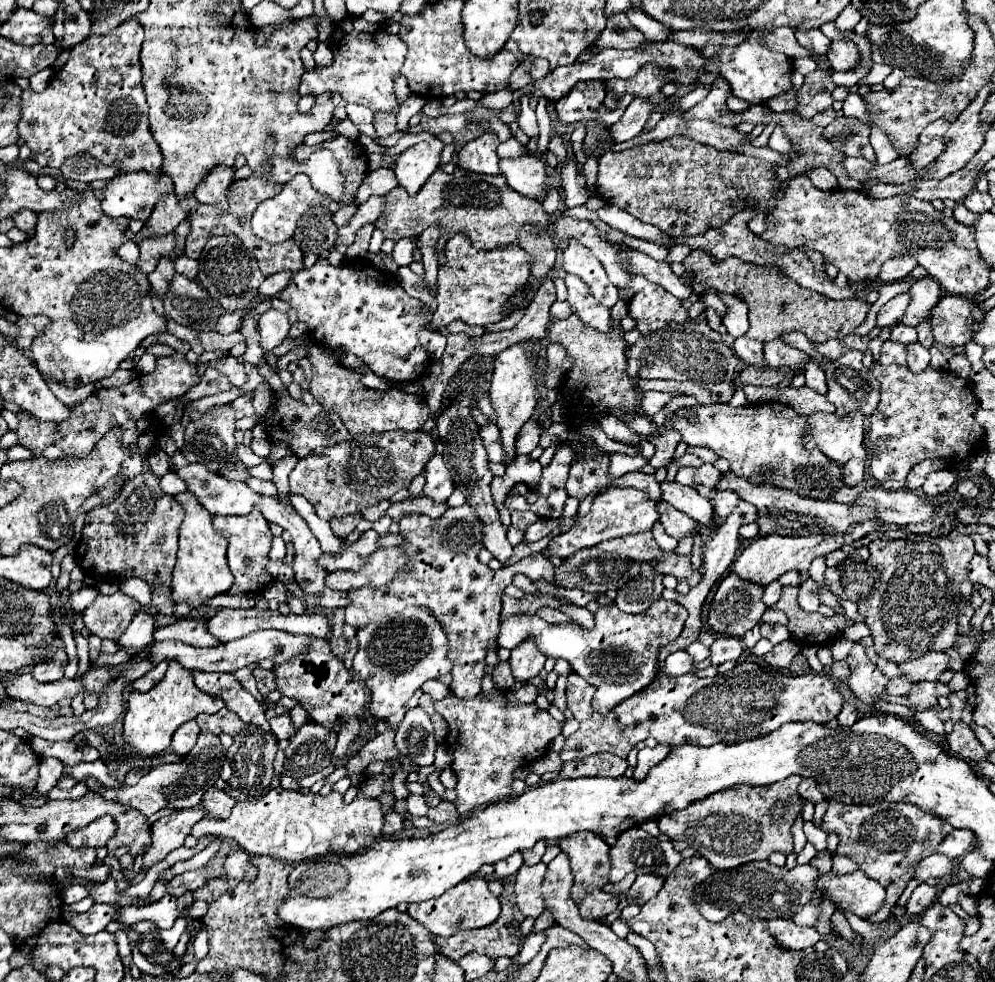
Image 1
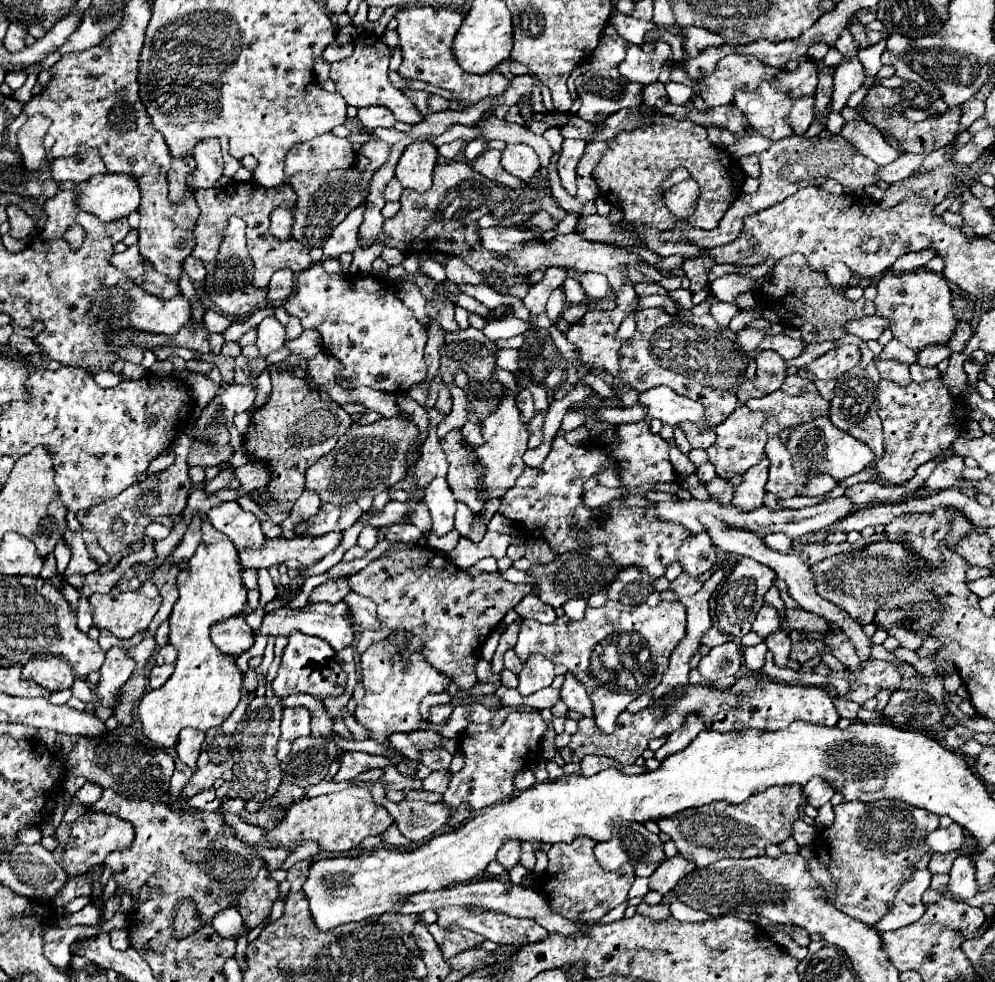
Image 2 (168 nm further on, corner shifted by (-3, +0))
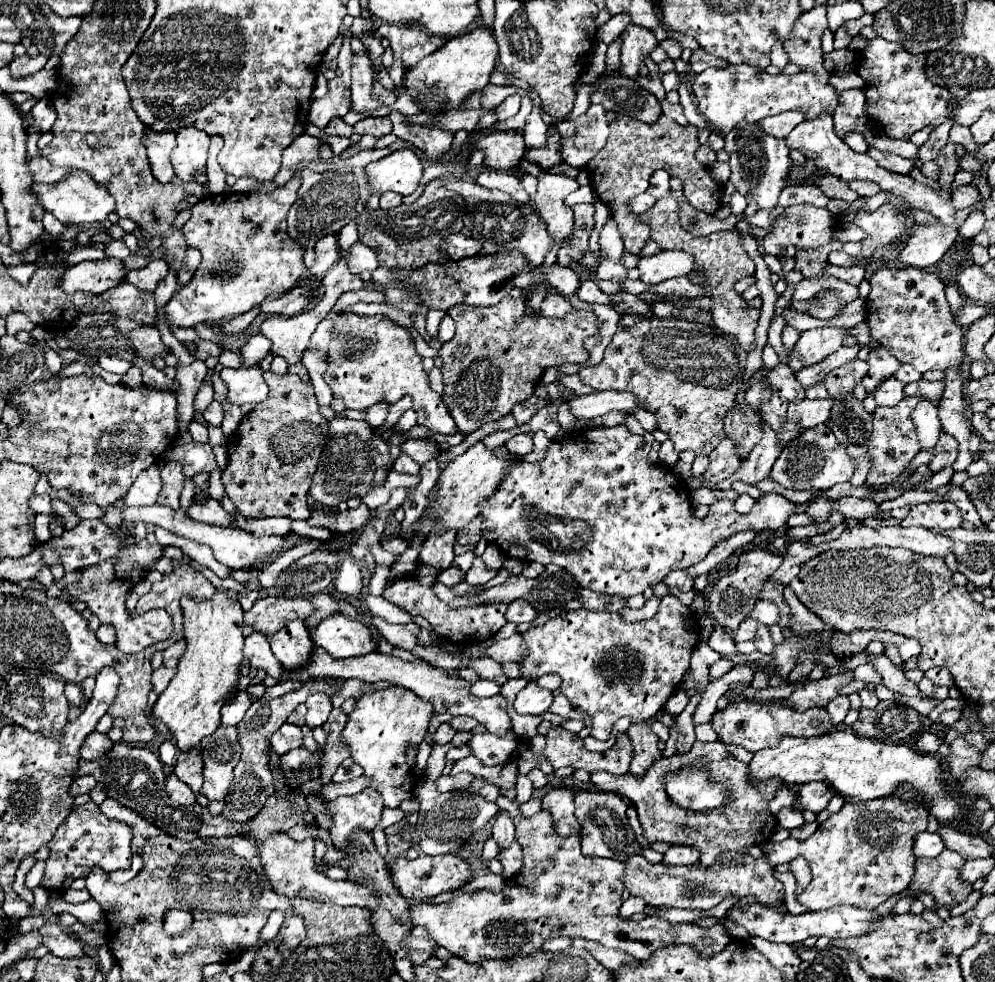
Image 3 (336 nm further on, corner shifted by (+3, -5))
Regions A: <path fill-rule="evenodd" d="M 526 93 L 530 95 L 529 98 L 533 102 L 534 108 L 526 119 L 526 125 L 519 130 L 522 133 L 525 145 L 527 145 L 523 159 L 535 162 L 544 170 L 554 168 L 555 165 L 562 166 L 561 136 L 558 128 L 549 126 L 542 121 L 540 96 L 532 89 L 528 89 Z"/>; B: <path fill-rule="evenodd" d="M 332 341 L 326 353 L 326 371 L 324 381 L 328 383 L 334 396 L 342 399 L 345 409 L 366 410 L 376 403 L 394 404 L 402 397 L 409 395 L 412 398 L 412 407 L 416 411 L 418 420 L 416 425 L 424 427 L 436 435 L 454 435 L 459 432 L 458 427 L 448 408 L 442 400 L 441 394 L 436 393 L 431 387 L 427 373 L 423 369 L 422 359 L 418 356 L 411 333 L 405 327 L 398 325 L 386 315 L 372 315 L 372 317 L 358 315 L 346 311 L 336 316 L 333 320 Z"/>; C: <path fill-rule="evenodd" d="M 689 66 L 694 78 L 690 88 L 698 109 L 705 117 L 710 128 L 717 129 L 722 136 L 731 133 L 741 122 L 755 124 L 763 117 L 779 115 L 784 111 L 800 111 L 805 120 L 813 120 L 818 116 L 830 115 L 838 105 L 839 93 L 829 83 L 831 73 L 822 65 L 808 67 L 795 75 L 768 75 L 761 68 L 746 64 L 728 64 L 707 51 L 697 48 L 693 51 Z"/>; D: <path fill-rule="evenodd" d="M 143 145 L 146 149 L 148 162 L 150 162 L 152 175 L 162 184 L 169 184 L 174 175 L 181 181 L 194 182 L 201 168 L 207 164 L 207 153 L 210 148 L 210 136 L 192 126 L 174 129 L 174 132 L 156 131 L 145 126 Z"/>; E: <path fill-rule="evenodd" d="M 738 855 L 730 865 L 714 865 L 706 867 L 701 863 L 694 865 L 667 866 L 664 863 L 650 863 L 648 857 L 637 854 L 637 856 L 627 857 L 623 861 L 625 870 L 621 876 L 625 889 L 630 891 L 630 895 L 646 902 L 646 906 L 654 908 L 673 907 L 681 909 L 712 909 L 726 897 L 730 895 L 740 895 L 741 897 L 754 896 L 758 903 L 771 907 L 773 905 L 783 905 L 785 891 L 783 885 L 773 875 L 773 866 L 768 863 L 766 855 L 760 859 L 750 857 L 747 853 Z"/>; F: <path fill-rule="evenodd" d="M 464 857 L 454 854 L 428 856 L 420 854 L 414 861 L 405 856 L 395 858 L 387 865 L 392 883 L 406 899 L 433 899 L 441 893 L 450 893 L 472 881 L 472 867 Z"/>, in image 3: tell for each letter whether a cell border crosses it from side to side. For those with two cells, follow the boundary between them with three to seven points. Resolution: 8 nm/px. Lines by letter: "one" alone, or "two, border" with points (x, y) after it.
A: two, border (549, 126), (546, 131), (546, 143), (544, 146), (527, 147)
B: one
C: two, border (729, 65), (726, 67), (710, 66), (693, 75)
D: two, border (174, 131), (175, 146), (171, 150), (170, 161), (175, 174)
E: one
F: one

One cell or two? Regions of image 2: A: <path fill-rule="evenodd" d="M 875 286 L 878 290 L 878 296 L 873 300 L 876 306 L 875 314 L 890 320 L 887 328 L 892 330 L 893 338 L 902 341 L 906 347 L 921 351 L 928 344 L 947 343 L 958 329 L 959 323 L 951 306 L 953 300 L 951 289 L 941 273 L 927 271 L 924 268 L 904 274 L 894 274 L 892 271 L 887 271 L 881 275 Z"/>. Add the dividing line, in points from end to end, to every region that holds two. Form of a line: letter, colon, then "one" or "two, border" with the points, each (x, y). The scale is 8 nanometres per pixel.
A: one

